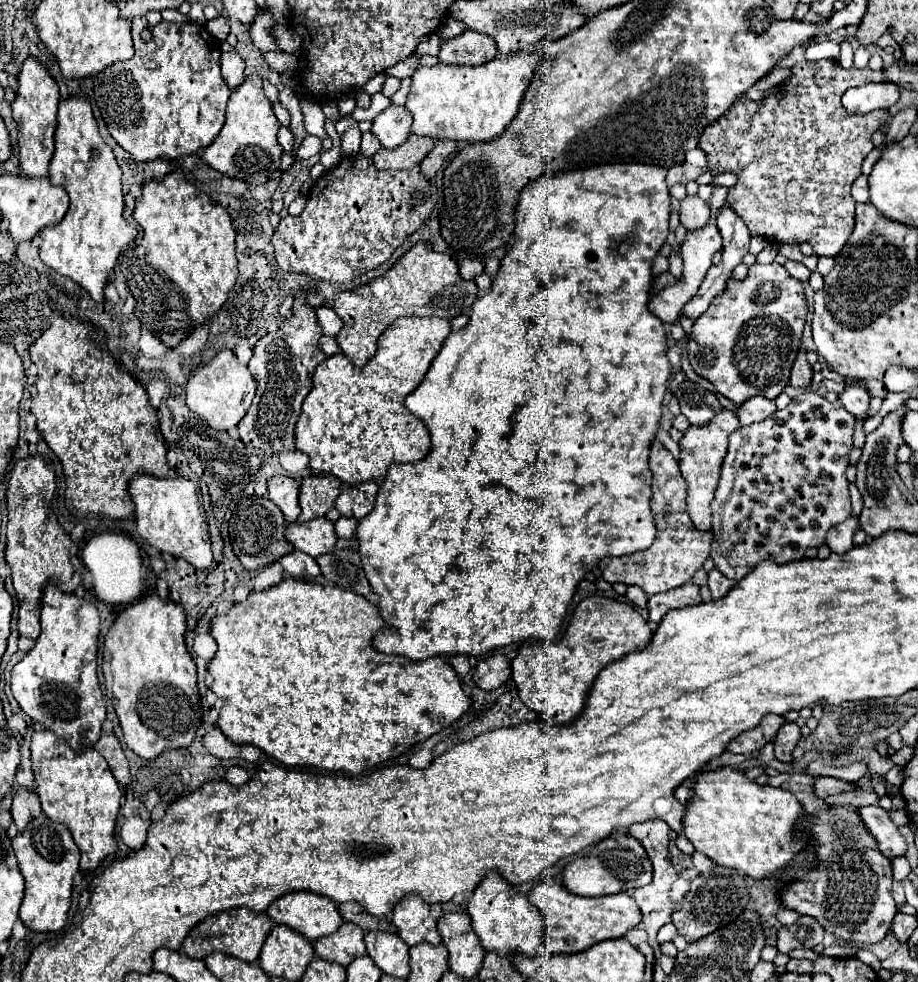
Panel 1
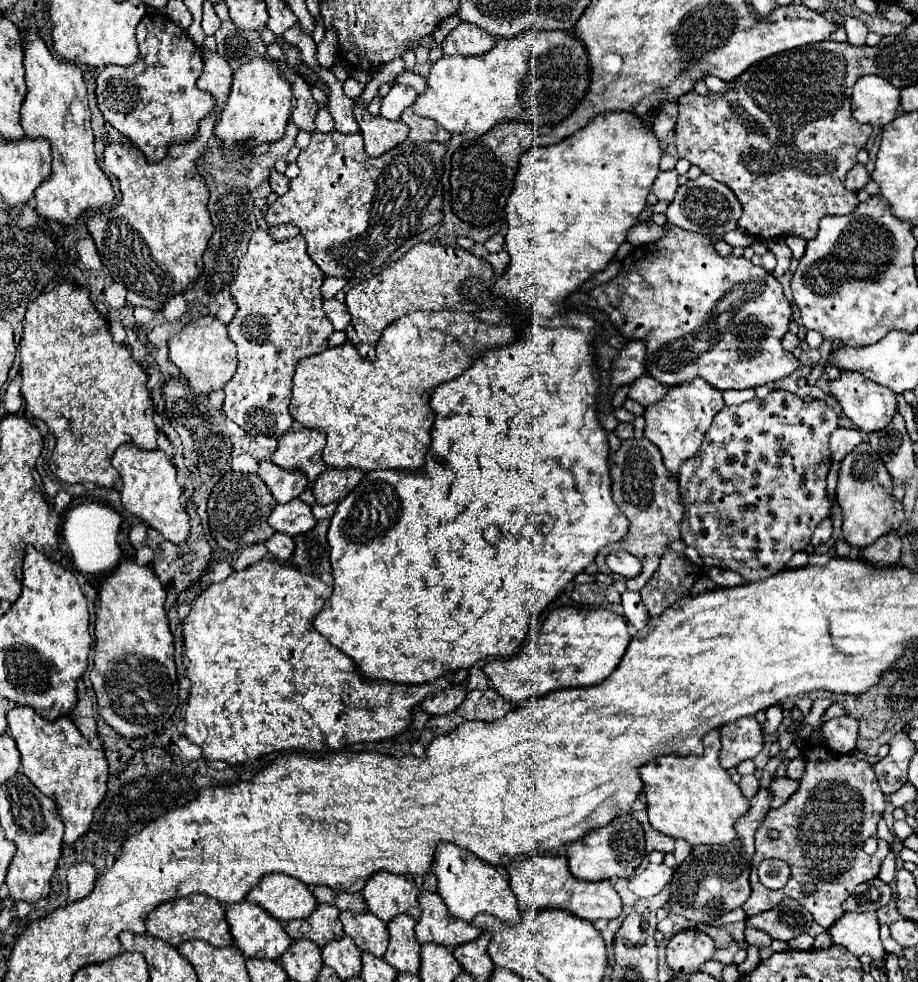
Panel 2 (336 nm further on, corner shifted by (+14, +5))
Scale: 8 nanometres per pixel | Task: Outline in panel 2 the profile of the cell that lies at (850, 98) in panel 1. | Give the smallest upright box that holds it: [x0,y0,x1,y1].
[853,76,899,126]

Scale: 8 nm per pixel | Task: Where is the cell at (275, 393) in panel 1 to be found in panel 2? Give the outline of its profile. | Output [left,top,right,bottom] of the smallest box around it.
[223,230,333,436]

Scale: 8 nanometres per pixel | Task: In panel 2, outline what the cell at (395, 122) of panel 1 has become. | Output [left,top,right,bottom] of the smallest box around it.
[381,84,417,120]

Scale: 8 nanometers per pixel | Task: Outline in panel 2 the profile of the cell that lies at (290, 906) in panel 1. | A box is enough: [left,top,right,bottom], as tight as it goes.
[247,872,317,922]

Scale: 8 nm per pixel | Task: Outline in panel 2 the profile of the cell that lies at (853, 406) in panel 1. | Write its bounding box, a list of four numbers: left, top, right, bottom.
[831,430,863,462]

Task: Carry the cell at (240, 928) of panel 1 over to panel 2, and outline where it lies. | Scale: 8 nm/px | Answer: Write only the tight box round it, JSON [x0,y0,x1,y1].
[147,894,233,946]

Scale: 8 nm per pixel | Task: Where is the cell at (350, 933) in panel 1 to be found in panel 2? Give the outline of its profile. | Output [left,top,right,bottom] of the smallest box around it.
[285,904,343,948]

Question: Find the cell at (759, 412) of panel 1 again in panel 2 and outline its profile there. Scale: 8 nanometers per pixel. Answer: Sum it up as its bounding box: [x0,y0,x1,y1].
[723,390,755,406]

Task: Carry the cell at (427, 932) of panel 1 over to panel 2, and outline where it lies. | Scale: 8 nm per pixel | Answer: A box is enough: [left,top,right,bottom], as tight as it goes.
[361,872,421,922]

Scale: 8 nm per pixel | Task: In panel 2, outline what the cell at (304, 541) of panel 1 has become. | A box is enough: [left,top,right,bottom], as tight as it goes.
[269,498,317,536]

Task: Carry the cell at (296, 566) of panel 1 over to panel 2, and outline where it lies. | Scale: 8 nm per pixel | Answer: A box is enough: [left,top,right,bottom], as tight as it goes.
[265,532,295,560]

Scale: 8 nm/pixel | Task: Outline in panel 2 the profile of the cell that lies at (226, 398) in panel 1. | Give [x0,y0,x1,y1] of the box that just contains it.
[169,316,237,394]

